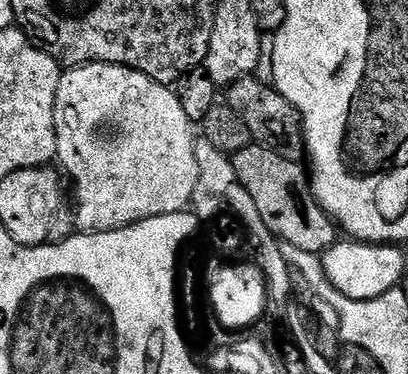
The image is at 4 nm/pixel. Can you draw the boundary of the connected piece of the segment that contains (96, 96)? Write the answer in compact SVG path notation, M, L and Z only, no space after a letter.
M119 63L69 67L60 76L54 125L58 141L56 159L63 174L67 178L69 175L76 186L74 212L81 232L113 231L150 217L179 215L191 204L194 185L198 185L198 131L186 117L171 86Z

